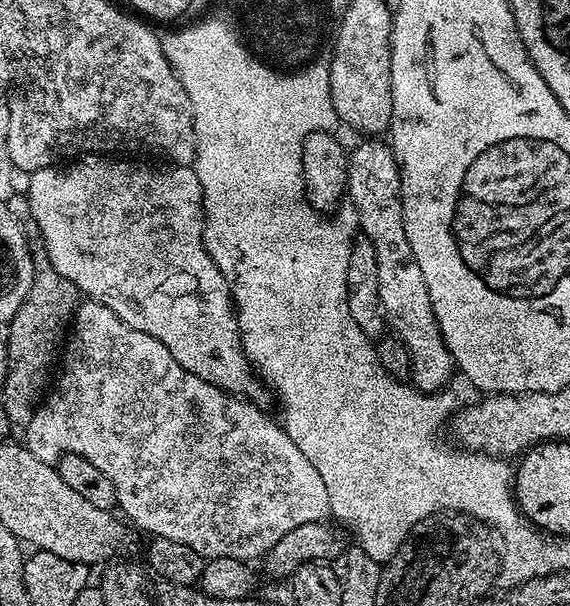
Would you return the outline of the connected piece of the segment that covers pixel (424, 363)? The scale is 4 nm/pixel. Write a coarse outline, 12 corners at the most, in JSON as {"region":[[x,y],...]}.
{"region":[[363,139],[349,204],[377,251],[379,307],[413,384],[438,393],[451,352],[405,235],[399,164]]}

